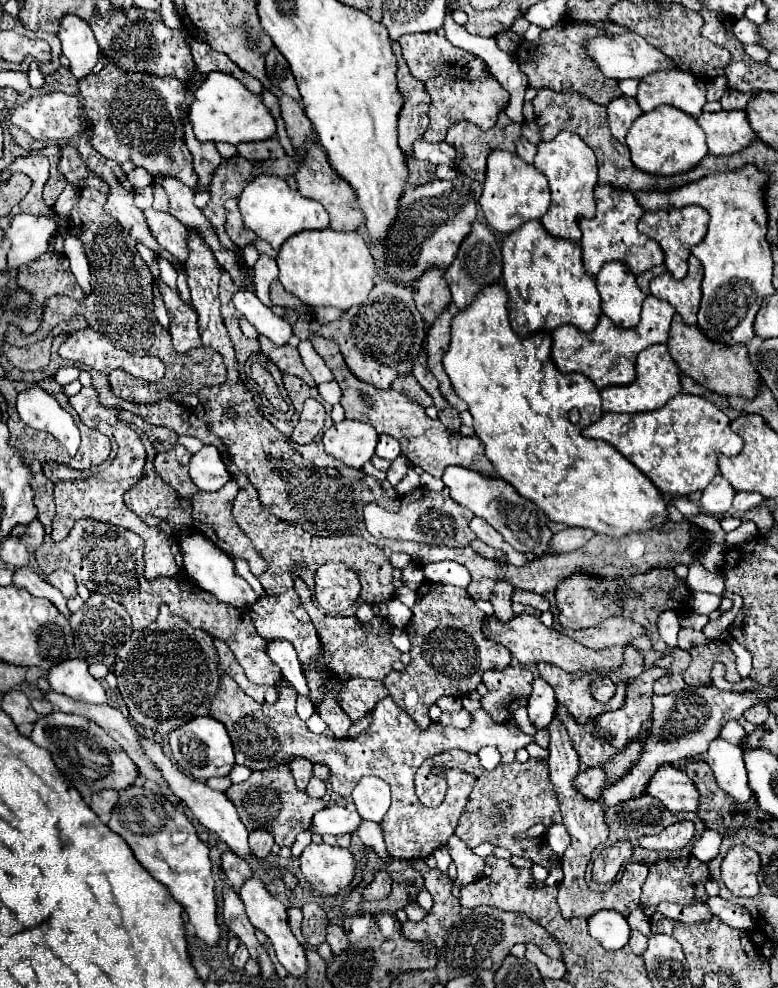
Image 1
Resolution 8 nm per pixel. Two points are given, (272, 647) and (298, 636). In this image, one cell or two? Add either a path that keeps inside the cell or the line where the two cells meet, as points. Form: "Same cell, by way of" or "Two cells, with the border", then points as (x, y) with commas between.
Two cells, with the border (268, 641), (286, 640), (293, 645), (307, 677), (311, 691), (310, 696)

